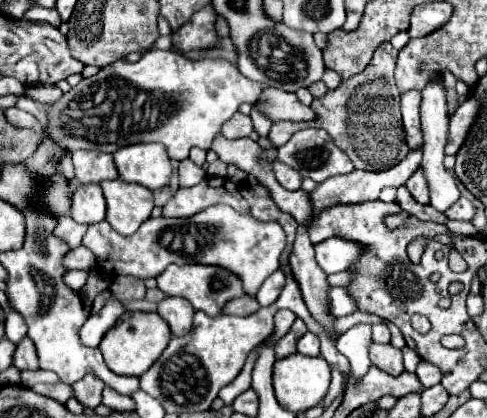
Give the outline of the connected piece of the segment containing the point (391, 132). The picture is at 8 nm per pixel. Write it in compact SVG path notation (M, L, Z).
M383 42L375 50L371 64L361 74L343 80L335 90L329 90L323 98L313 100L311 108L317 112L317 120L275 122L269 132L271 144L279 148L297 130L323 128L337 144L337 148L341 148L351 158L355 168L385 170L399 164L407 156L409 146L405 144L405 132L403 132L401 112L399 112L399 90L393 78L395 62L397 62L397 50L389 42Z

